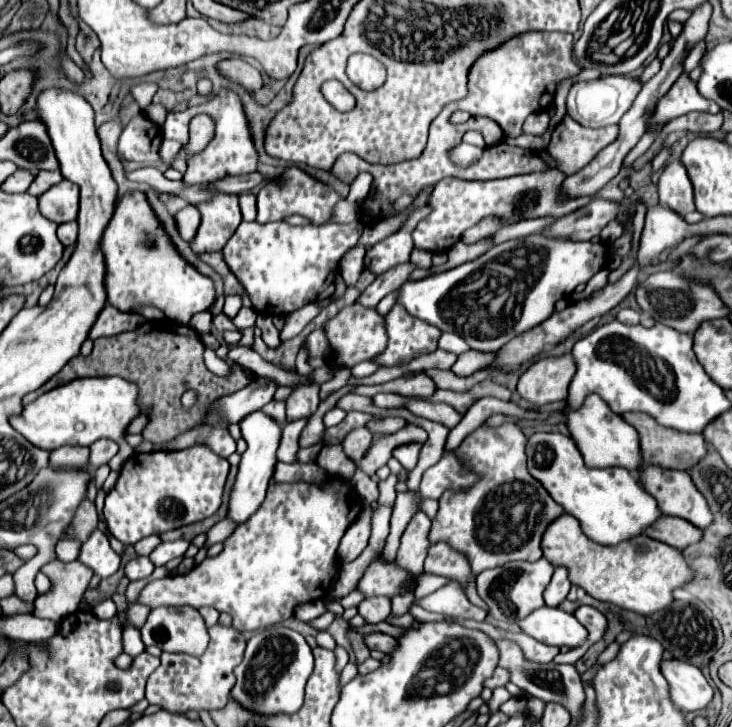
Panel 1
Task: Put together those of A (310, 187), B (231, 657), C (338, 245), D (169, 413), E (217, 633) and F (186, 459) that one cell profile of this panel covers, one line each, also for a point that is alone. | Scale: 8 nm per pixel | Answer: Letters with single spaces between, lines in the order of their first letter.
A
B E
C
D
F

